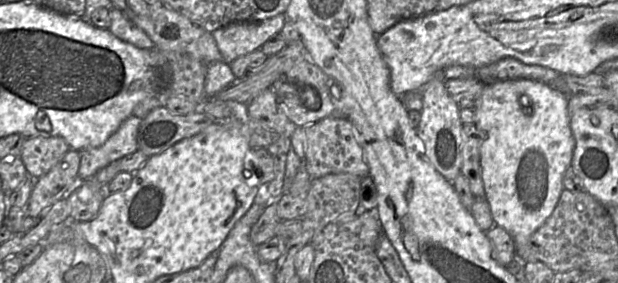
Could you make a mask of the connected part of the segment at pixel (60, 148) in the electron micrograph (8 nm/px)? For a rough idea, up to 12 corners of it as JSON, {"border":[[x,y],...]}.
{"border":[[30,137],[20,158],[38,179],[70,149],[62,137]]}

